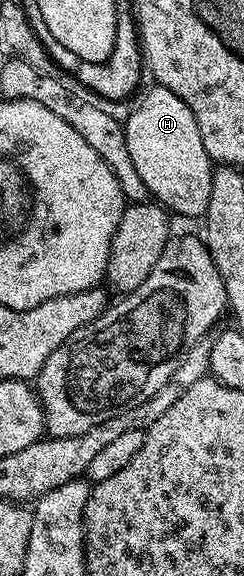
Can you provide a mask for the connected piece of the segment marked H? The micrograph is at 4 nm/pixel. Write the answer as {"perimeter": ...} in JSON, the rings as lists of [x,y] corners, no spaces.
{"perimeter":[[[157,84],[151,87],[137,99],[138,107],[124,118],[132,164],[140,172],[140,180],[144,180],[146,193],[153,201],[165,206],[171,215],[201,219],[208,208],[215,167],[204,148],[204,140],[200,140],[196,116],[168,88]]]}

